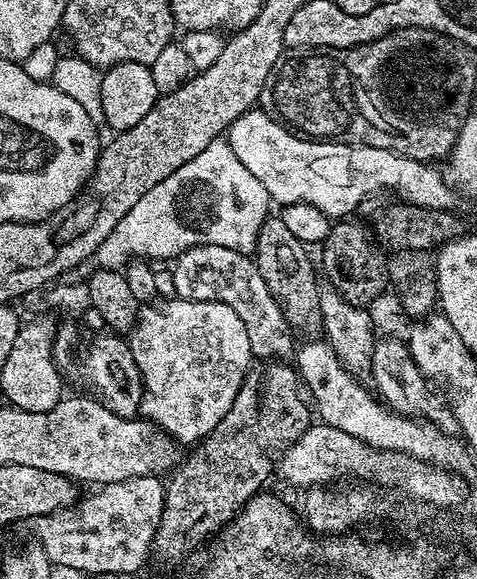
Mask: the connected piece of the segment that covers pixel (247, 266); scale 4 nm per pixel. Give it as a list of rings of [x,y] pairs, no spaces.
[[[202,245],[191,248],[176,258],[172,268],[173,287],[176,291],[174,294],[180,300],[223,302],[237,311],[248,332],[250,351],[254,358],[263,361],[282,360],[294,354],[293,328],[279,302],[265,285],[265,280],[252,256],[233,251],[232,248]]]

